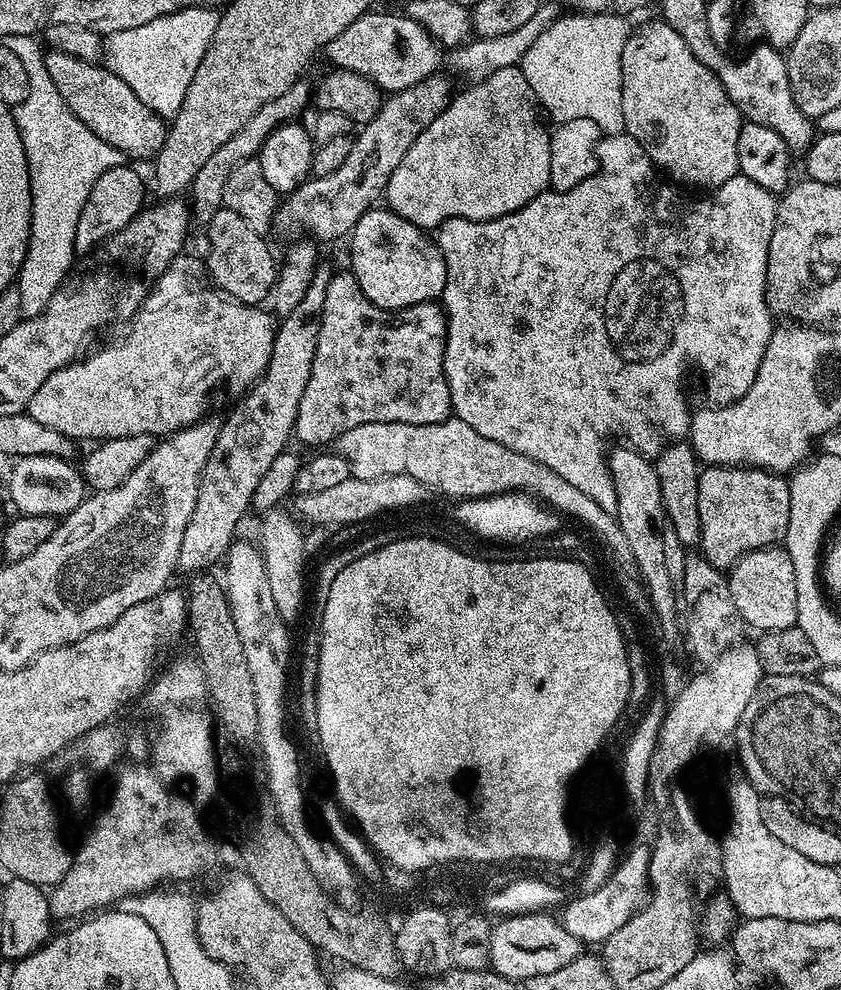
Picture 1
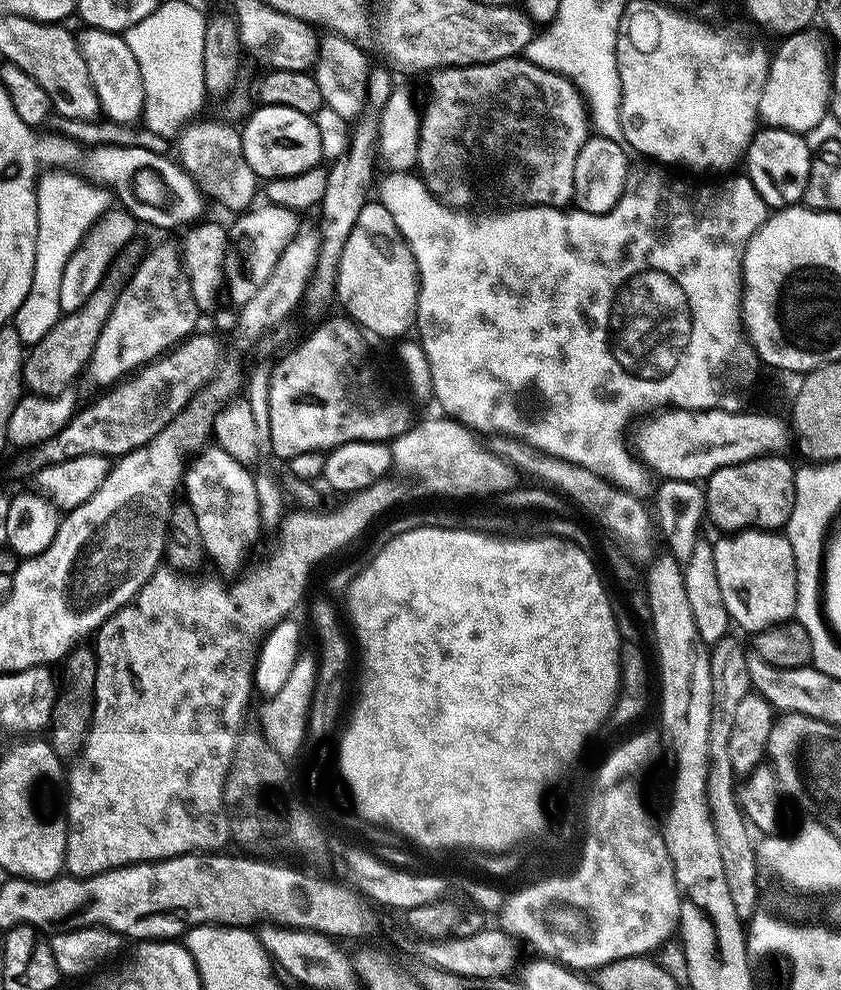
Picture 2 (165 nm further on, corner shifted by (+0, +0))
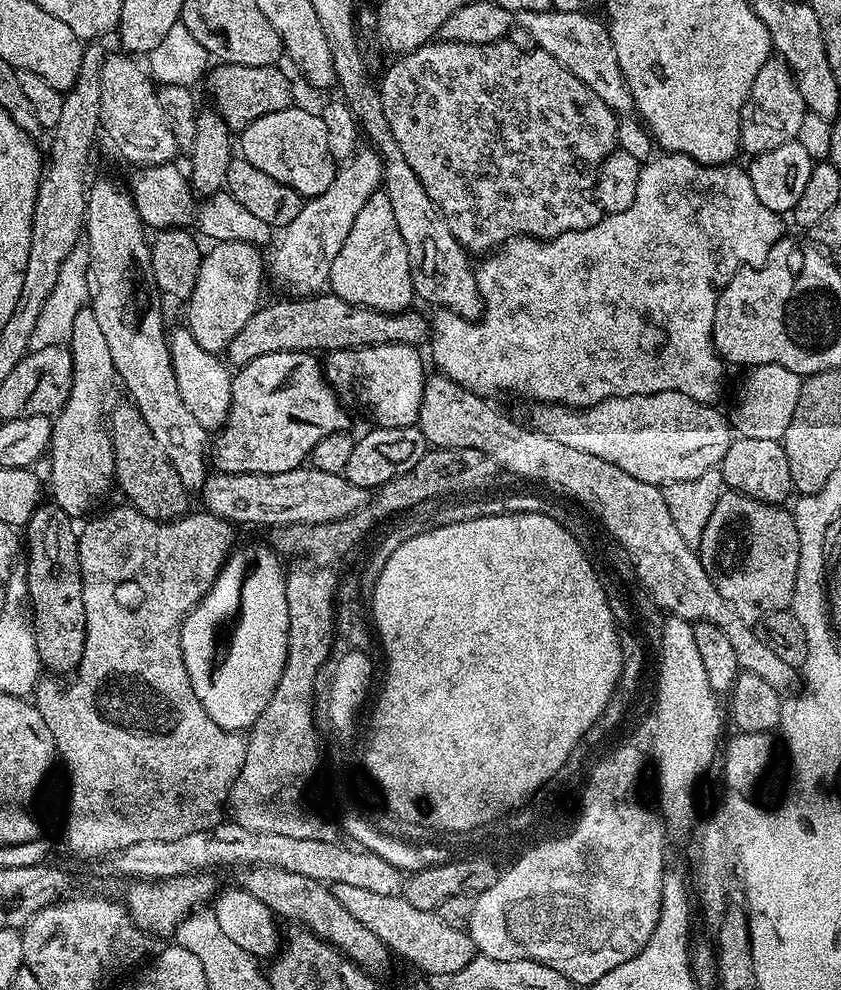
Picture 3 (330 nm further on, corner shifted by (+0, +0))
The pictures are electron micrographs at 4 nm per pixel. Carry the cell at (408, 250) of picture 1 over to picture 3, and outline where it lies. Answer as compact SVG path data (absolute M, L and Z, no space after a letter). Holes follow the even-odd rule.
M377 190L358 210L358 218L354 218L354 226L350 226L350 234L346 234L346 242L332 263L330 288L350 304L385 314L403 312L414 300L406 246L398 234L387 192Z

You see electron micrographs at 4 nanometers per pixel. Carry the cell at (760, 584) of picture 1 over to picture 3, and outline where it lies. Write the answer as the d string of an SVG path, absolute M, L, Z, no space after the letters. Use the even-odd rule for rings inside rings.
M728 490L706 522L698 555L706 562L713 586L743 620L755 622L768 612L785 610L796 595L800 539L793 513L784 510Z

